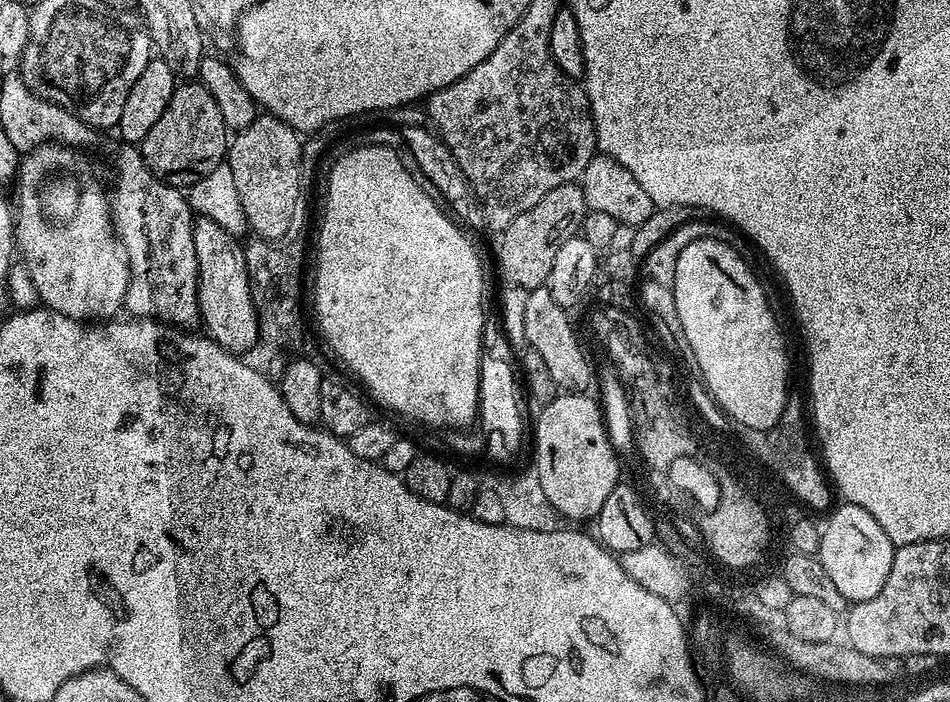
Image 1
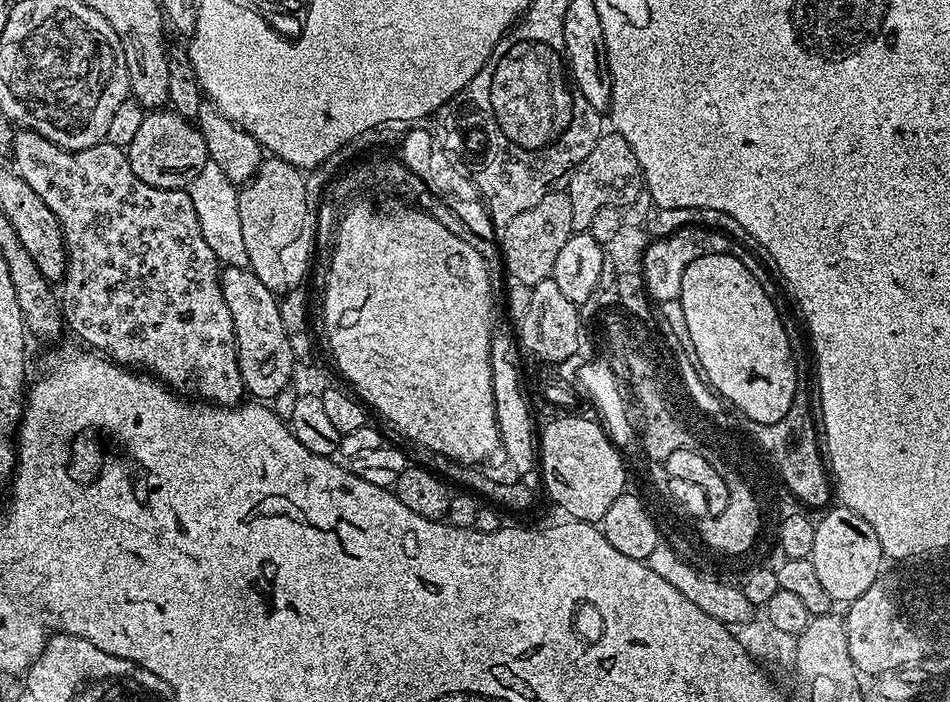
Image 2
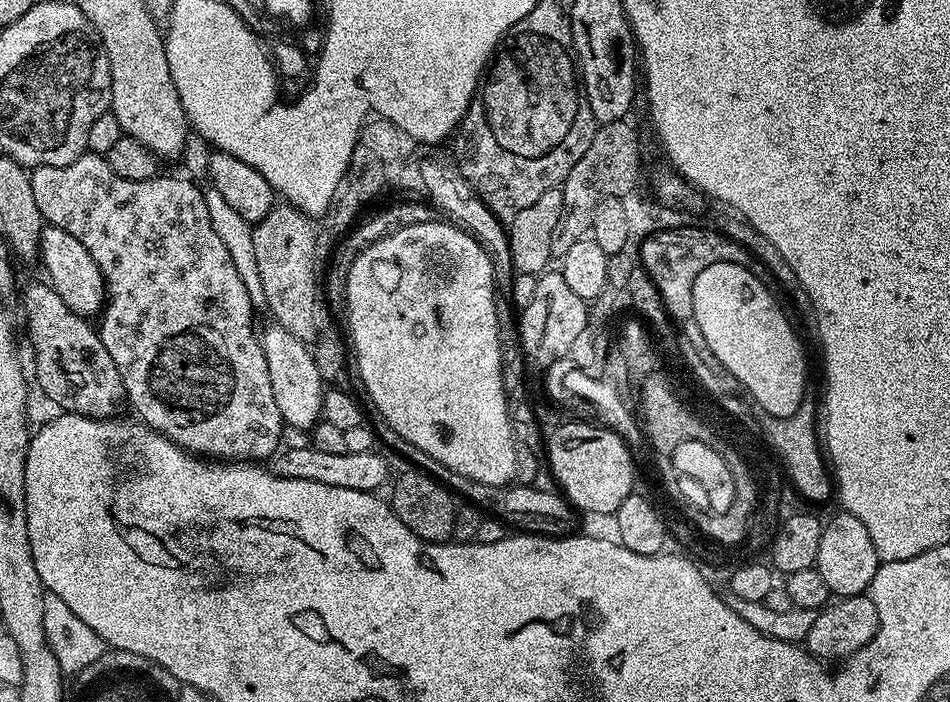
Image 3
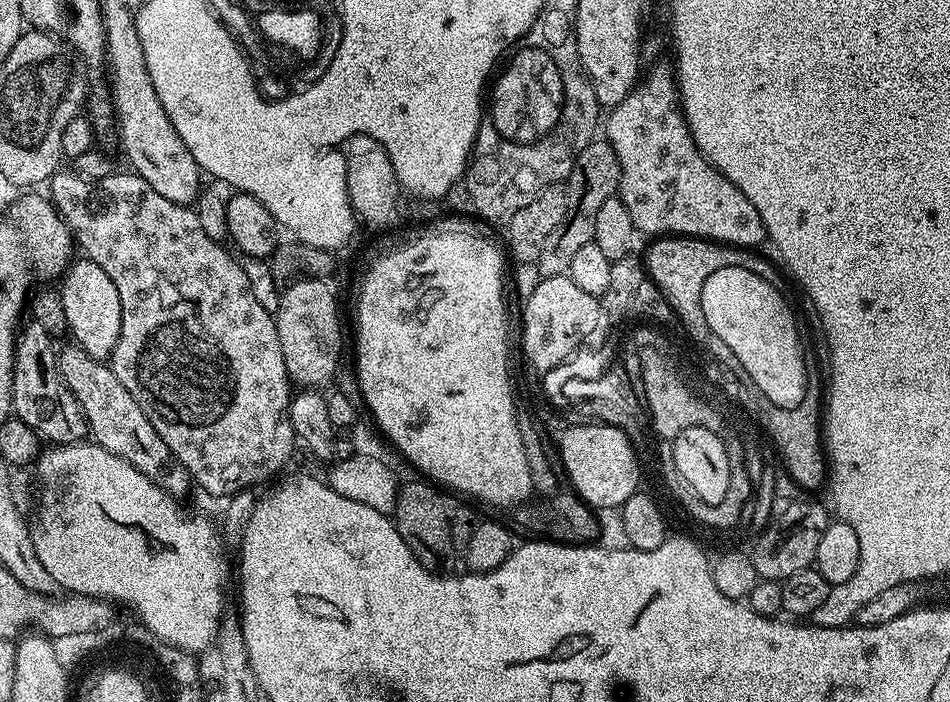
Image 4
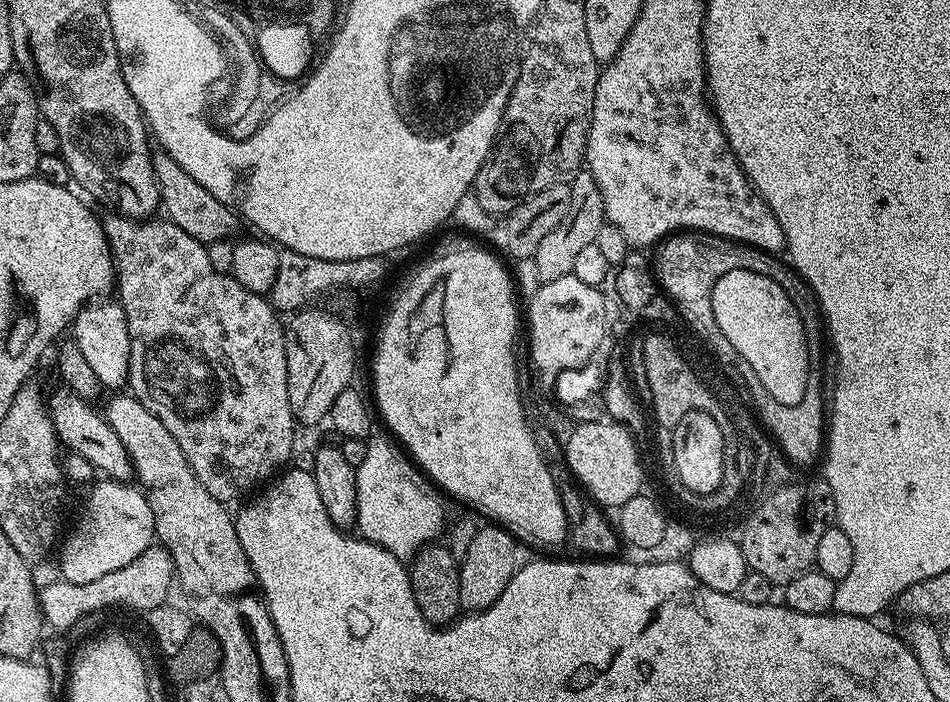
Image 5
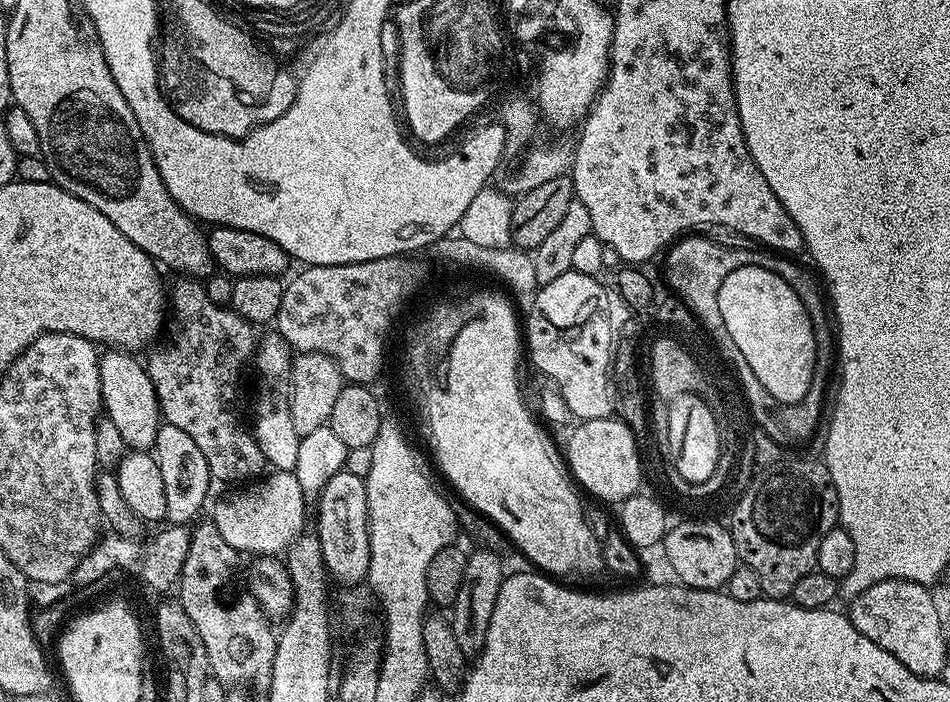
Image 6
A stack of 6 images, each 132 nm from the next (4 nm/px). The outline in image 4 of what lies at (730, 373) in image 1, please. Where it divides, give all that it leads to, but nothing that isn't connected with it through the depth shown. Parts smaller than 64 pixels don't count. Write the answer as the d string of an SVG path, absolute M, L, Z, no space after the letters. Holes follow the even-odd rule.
M726 266L722 270L714 270L714 274L710 274L710 278L706 278L706 282L702 286L702 309L703 313L706 314L706 320L709 323L712 336L715 337L725 349L727 349L732 359L739 364L740 368L746 370L746 374L750 376L750 381L753 383L753 386L759 395L761 397L764 396L770 398L770 402L772 402L774 406L792 408L798 406L799 403L802 402L806 396L807 390L806 367L803 361L803 348L800 345L800 335L802 332L800 328L796 329L796 316L792 313L791 306L784 301L783 294L780 293L776 287L777 285L773 283L773 281L763 280L763 278L751 268Z

